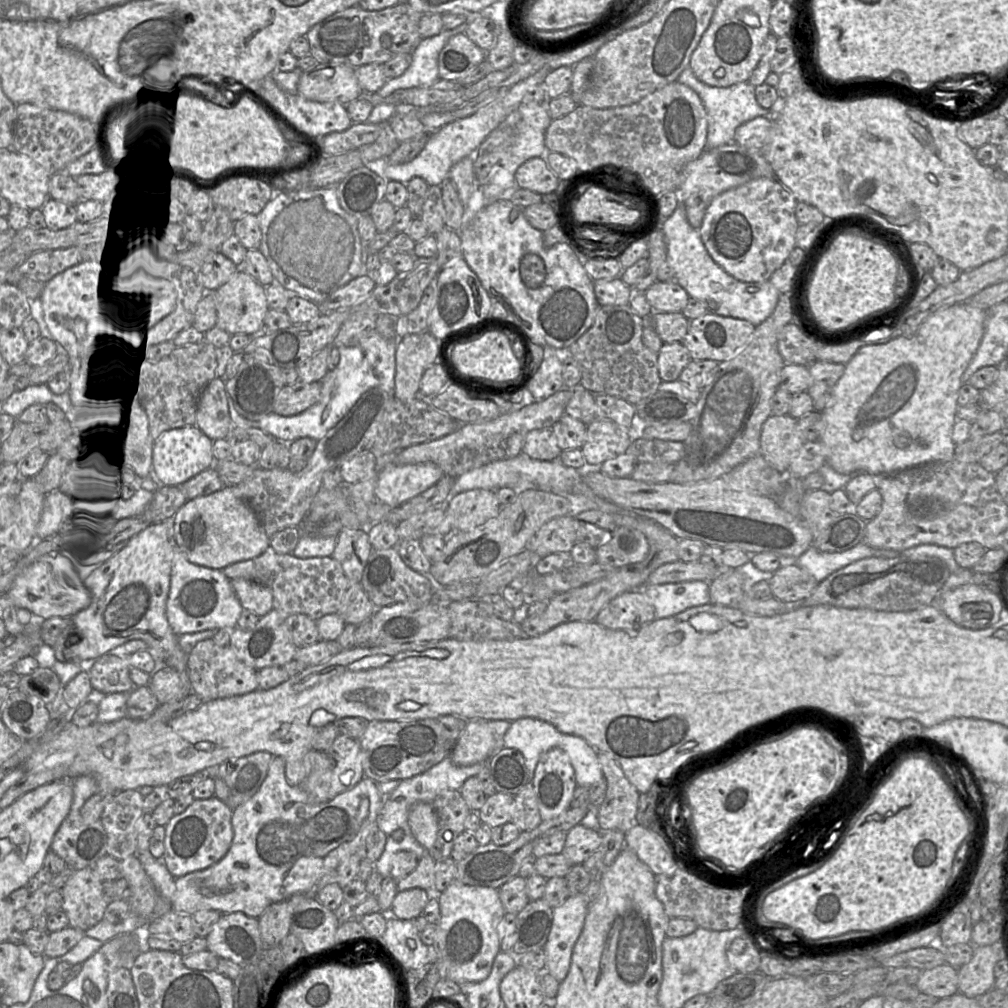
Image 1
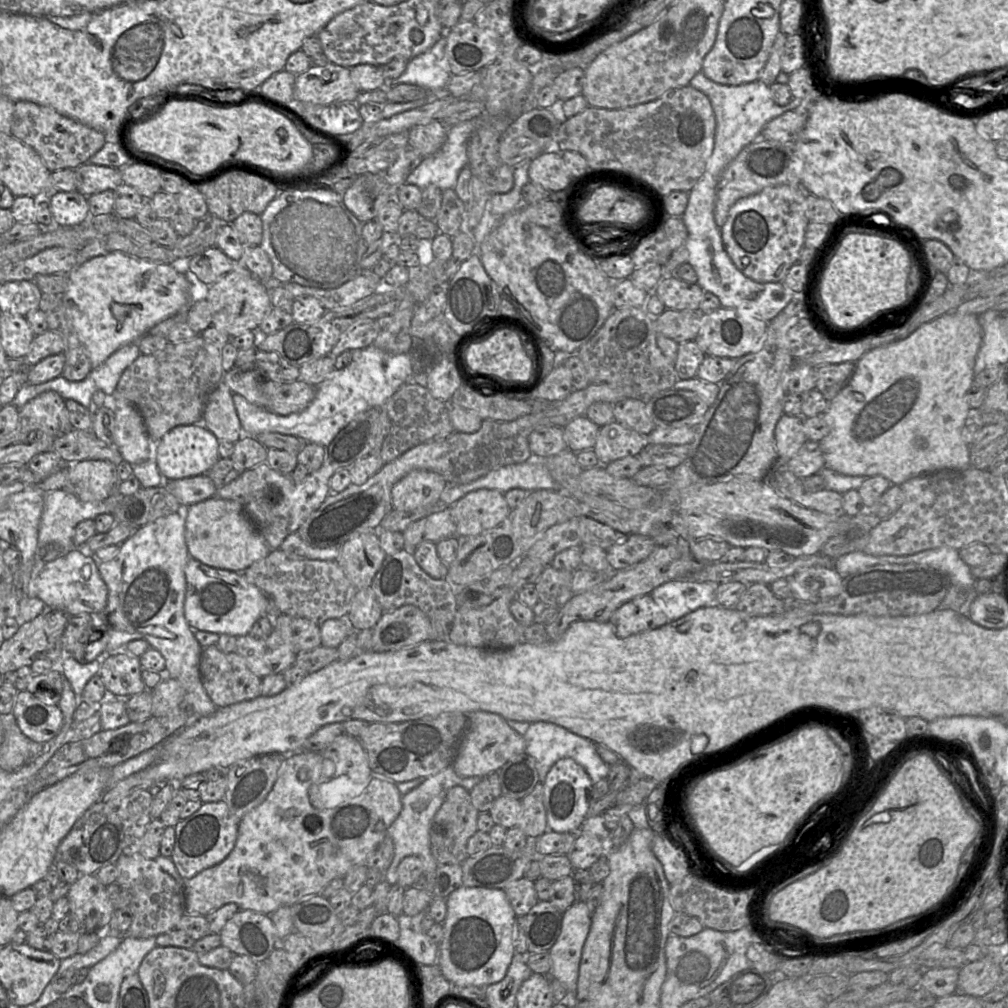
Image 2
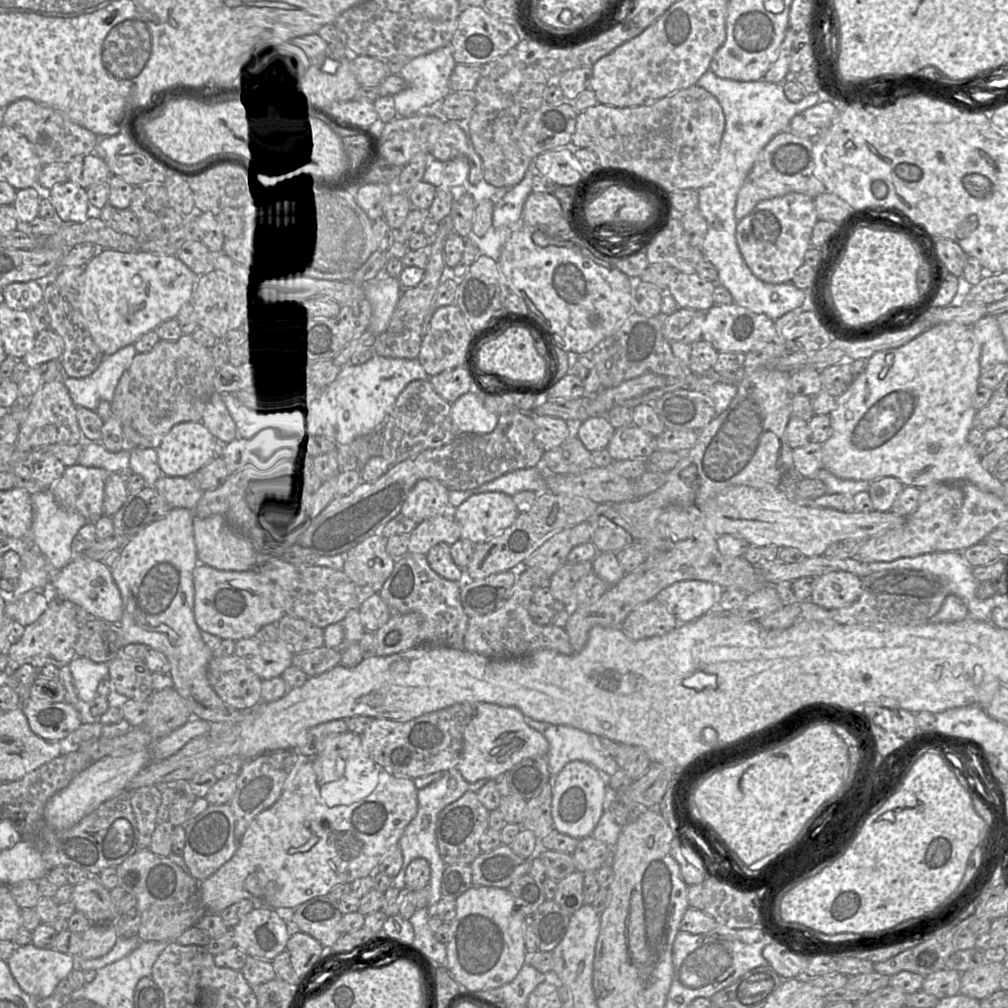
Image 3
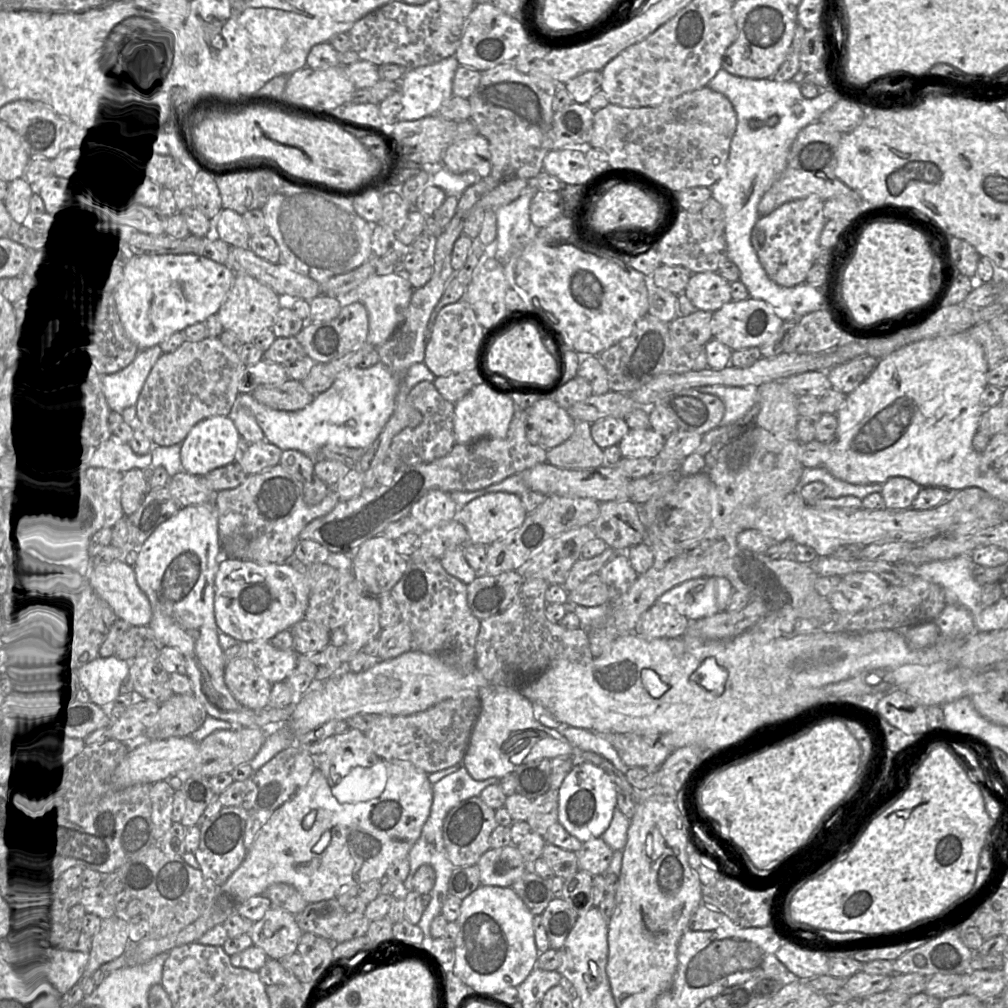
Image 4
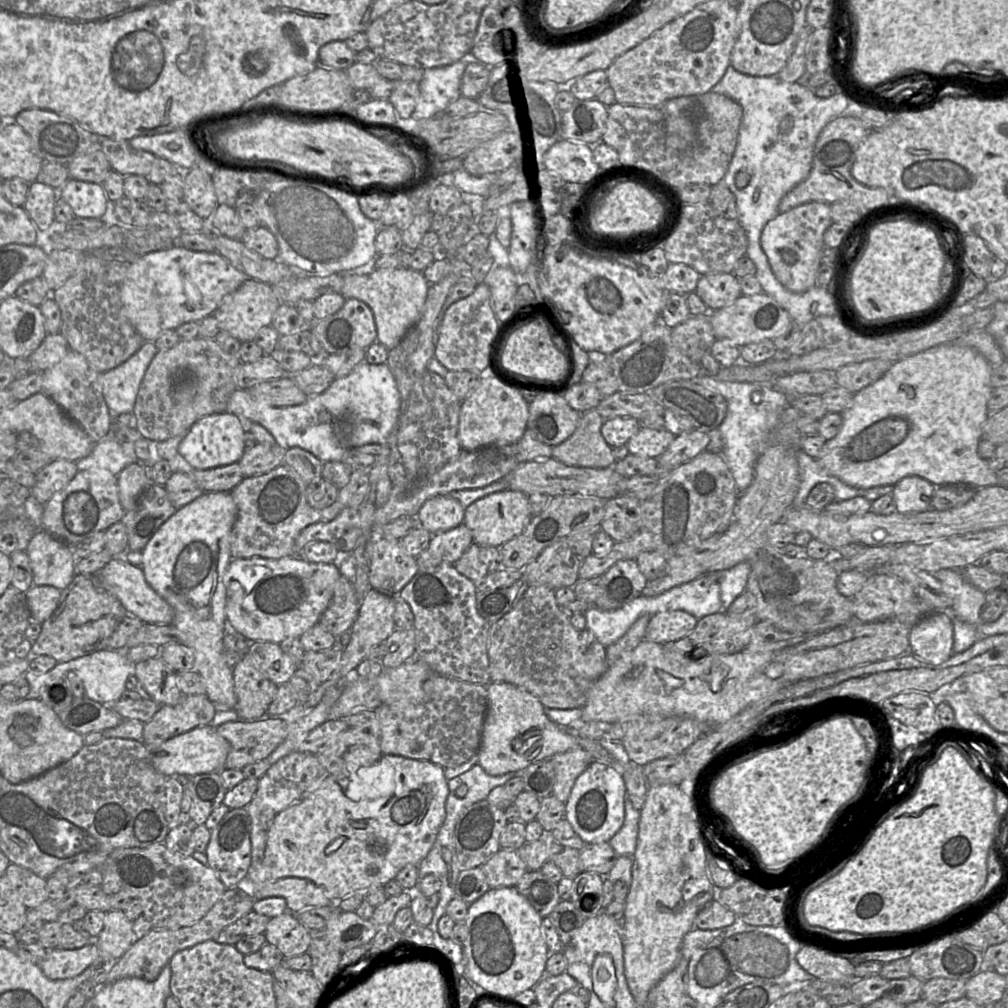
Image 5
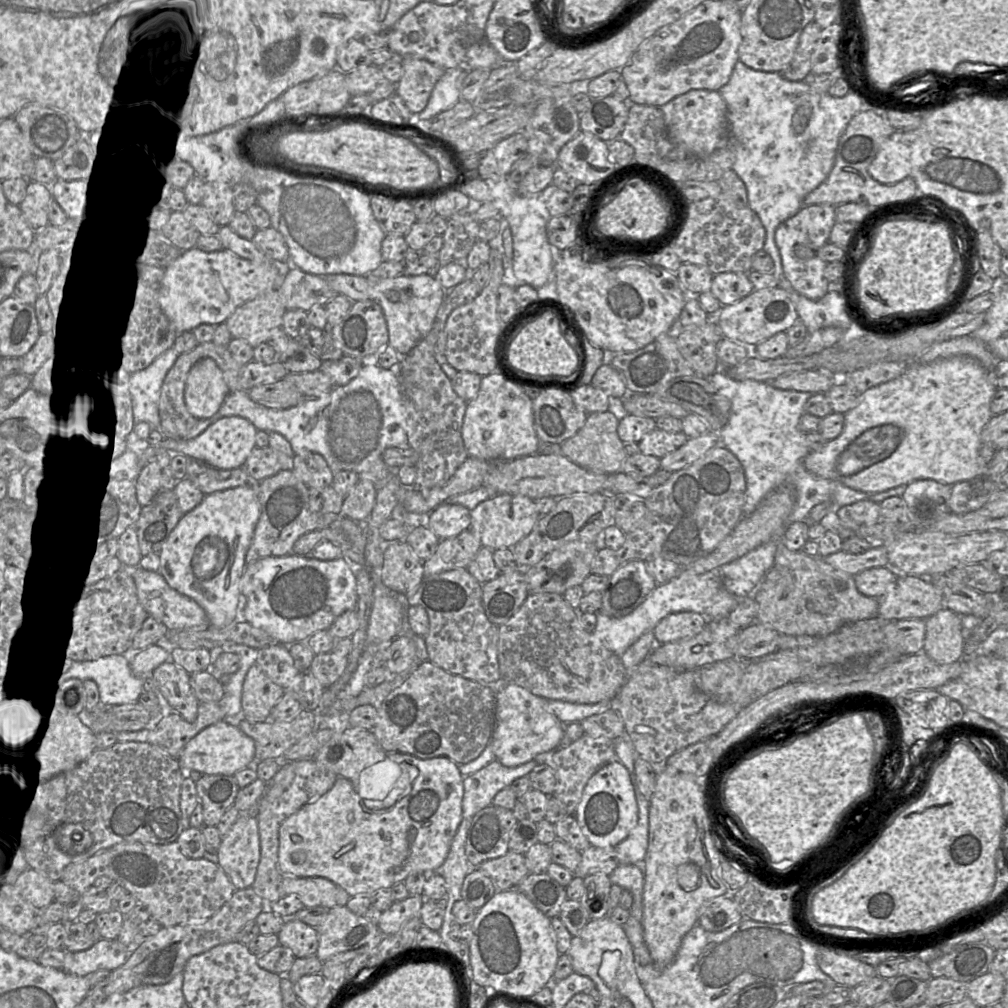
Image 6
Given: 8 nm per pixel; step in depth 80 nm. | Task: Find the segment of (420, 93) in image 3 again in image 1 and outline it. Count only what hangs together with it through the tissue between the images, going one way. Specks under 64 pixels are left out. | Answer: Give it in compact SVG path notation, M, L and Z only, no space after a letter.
M467 23L442 31L429 38L424 38L412 54L411 65L400 76L387 79L375 94L387 97L394 91L400 91L424 84L439 78L438 57L445 44L455 35L465 33Z

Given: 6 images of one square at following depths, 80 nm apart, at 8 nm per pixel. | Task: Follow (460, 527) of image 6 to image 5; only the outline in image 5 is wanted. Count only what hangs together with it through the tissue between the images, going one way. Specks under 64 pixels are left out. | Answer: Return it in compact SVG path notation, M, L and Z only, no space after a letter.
M449 495L428 499L418 511L417 524L432 535L455 528L464 521L465 508Z

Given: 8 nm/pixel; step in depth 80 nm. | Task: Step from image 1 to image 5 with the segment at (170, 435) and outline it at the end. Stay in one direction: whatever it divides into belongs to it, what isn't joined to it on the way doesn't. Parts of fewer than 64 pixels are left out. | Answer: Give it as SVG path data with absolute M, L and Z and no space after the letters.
M231 413L205 416L195 422L178 446L180 460L191 469L205 470L238 463L245 452L245 421Z

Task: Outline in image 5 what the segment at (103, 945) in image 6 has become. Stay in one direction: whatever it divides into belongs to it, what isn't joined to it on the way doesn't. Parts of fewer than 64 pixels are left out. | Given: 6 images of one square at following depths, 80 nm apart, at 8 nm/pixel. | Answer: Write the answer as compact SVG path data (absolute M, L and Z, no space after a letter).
M94 940L78 949L48 950L46 957L38 964L50 980L74 978L92 965L99 964L99 950Z

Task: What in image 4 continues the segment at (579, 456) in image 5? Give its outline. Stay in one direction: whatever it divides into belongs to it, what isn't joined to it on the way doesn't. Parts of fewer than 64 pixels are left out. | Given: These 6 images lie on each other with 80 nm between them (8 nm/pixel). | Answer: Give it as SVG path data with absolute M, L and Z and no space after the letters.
M577 422L575 431L565 442L547 451L547 462L571 470L603 466L604 450L593 440L591 425L588 422Z

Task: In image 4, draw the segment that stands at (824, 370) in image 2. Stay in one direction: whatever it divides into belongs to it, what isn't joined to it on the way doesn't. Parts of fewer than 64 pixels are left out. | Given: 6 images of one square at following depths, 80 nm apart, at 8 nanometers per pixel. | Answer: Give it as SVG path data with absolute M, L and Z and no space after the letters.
M863 356L836 365L826 371L831 387L848 395L854 391L876 369L879 359Z

